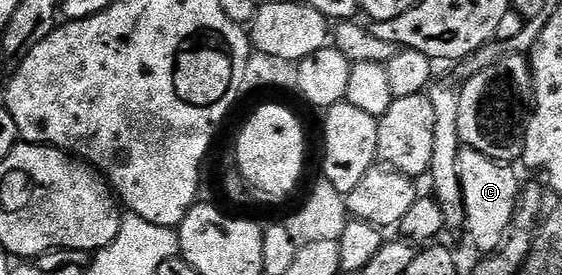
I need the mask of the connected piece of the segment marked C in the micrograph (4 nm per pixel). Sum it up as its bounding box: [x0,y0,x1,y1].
[458,147,520,255]

